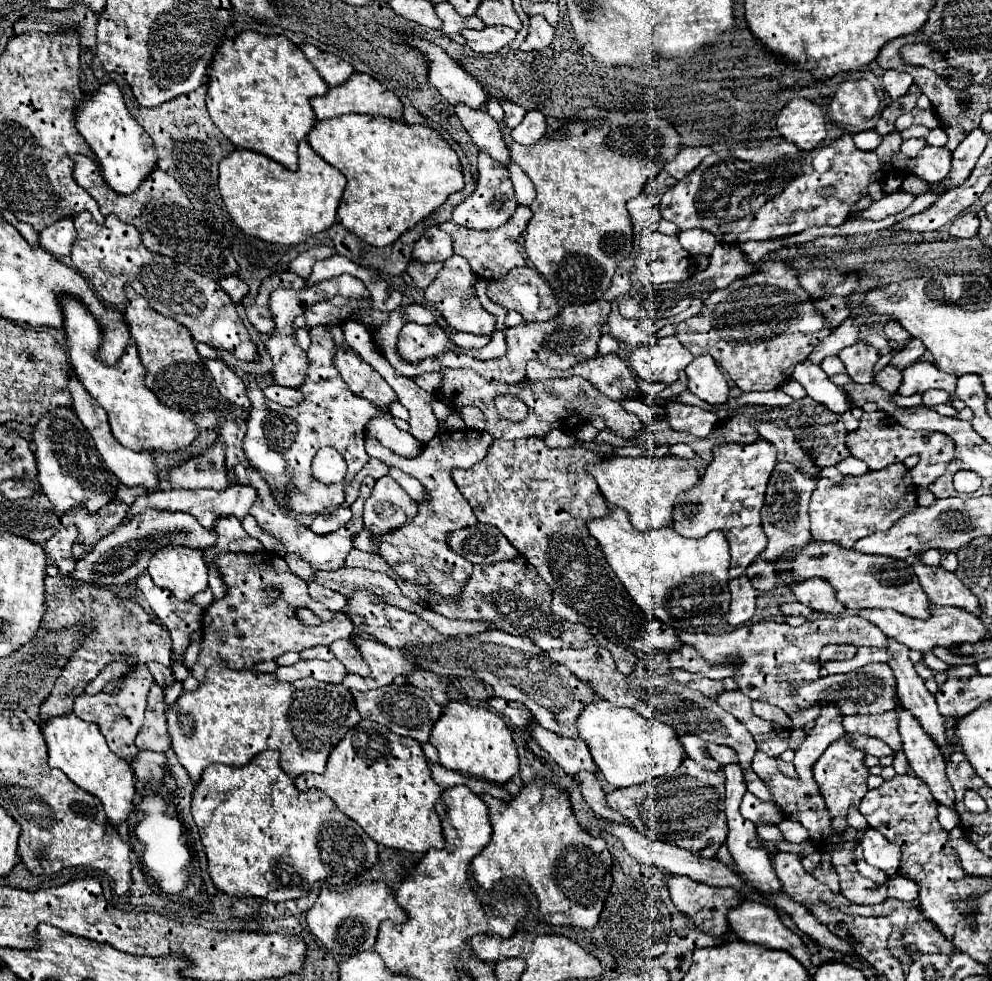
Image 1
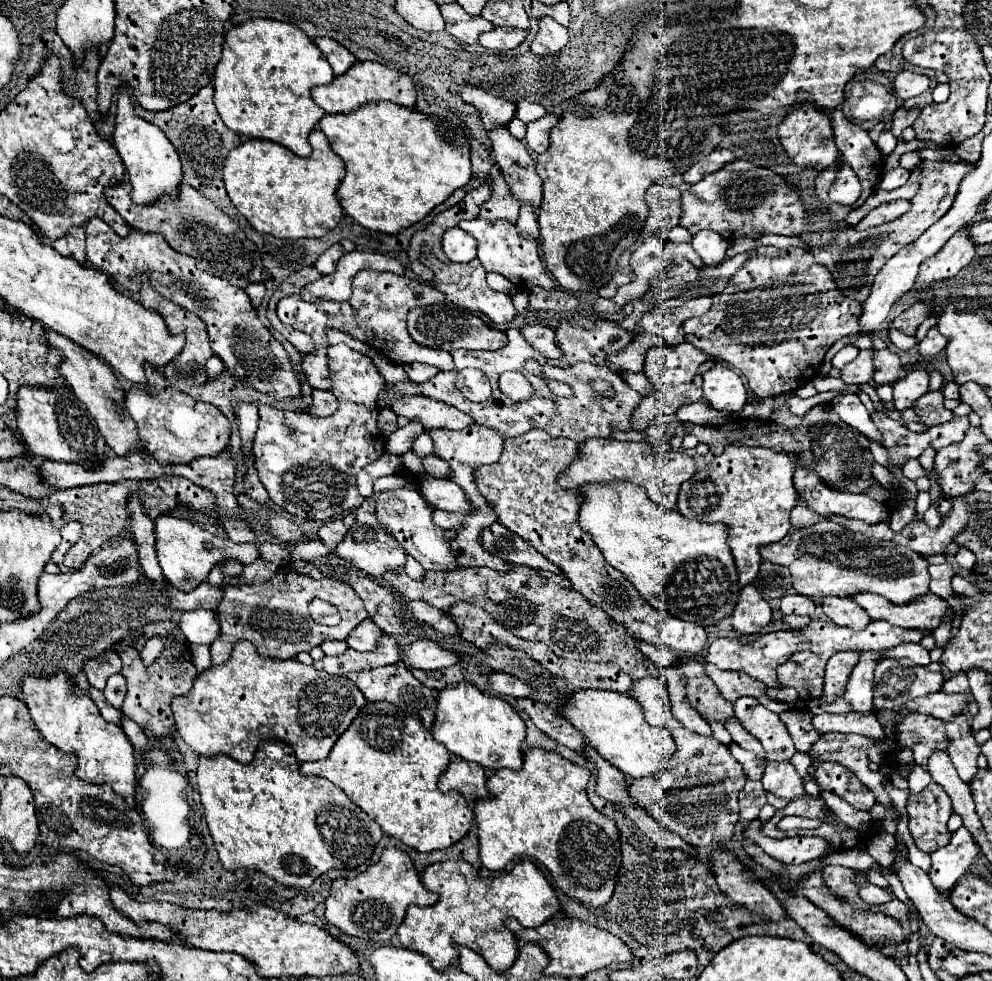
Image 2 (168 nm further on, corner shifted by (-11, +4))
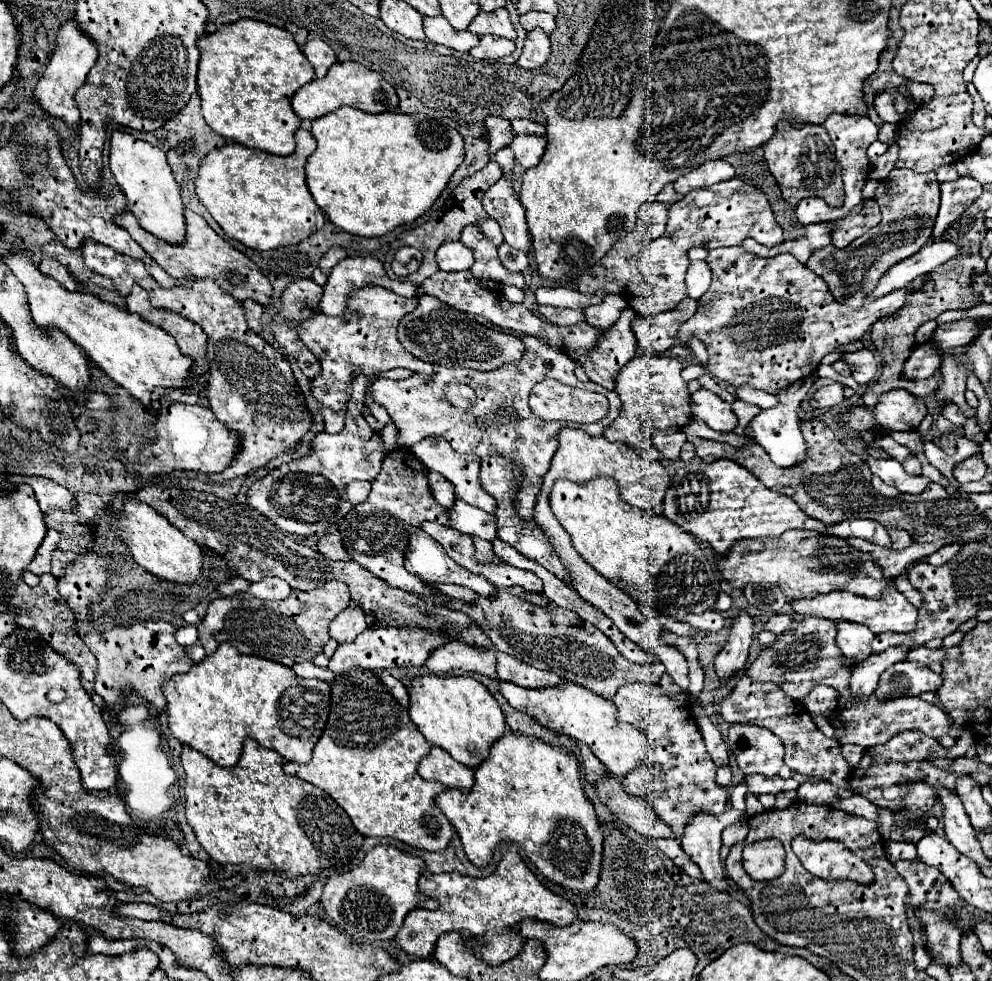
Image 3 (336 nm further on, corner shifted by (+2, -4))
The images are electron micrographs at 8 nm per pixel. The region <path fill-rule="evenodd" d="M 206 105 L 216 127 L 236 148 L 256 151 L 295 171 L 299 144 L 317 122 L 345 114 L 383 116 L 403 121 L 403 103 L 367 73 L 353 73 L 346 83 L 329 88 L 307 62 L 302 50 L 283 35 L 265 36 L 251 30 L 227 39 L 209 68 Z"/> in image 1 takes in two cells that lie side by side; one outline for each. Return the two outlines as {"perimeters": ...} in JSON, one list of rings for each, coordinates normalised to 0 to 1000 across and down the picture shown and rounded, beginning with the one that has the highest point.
{"perimeters":[[[[242,33],[220,49],[209,86],[210,116],[238,151],[268,158],[294,174],[300,172],[302,144],[309,143],[320,125],[313,102],[332,93],[300,47],[285,36]]],[[[356,74],[349,85],[332,90],[329,97],[315,99],[313,105],[320,124],[338,121],[348,116],[386,118],[395,124],[406,123],[406,105],[402,99],[370,74]]]]}

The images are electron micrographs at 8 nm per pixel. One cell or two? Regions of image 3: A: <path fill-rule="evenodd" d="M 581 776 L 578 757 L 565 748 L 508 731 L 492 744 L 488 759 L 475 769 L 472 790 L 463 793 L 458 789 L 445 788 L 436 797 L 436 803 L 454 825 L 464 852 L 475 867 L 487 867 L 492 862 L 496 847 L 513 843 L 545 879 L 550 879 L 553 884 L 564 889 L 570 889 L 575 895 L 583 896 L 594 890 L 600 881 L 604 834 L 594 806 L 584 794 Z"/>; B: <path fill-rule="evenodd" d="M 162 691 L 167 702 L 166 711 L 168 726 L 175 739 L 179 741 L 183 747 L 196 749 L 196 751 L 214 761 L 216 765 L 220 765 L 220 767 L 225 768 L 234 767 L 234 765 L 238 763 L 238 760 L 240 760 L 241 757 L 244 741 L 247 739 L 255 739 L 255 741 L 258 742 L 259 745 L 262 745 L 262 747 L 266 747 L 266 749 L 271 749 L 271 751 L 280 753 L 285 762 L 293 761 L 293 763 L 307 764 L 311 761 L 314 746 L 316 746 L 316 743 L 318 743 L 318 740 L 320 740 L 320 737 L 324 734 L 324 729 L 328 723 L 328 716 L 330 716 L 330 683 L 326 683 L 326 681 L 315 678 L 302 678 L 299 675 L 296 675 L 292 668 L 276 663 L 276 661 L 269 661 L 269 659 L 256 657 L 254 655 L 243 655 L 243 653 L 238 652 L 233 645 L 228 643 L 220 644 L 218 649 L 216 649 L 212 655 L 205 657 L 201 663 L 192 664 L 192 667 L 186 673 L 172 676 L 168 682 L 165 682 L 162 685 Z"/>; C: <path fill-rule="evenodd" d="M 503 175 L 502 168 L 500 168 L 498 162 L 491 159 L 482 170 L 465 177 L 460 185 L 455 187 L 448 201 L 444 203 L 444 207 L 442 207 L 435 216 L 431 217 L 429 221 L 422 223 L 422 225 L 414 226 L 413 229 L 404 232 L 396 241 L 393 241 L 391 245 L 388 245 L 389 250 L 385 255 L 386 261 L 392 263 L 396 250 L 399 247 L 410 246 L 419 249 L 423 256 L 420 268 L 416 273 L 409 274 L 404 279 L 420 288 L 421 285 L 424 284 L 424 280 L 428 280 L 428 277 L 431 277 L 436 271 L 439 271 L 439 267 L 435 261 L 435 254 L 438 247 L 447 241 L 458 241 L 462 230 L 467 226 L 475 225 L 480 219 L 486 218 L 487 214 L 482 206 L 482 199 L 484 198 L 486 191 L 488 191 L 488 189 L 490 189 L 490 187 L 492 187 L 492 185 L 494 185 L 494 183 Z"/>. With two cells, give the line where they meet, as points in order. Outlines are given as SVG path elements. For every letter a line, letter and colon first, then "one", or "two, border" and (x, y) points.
A: one
B: one
C: one

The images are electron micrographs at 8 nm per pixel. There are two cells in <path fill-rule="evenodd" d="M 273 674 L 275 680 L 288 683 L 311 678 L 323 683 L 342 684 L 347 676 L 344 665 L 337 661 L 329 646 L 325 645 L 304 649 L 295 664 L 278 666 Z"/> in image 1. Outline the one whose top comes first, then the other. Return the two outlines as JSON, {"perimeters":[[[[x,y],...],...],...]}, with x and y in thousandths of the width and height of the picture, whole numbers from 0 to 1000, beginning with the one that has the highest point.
{"perimeters":[[[[328,657],[314,660],[313,662],[306,662],[306,664],[303,664],[303,666],[301,666],[301,673],[324,672],[334,674],[334,672],[337,671],[337,666],[335,666],[332,659]]],[[[339,671],[334,674],[315,672],[300,673],[292,679],[280,679],[275,684],[277,693],[297,696],[299,693],[314,691],[321,695],[345,697],[350,689],[349,682]]]]}

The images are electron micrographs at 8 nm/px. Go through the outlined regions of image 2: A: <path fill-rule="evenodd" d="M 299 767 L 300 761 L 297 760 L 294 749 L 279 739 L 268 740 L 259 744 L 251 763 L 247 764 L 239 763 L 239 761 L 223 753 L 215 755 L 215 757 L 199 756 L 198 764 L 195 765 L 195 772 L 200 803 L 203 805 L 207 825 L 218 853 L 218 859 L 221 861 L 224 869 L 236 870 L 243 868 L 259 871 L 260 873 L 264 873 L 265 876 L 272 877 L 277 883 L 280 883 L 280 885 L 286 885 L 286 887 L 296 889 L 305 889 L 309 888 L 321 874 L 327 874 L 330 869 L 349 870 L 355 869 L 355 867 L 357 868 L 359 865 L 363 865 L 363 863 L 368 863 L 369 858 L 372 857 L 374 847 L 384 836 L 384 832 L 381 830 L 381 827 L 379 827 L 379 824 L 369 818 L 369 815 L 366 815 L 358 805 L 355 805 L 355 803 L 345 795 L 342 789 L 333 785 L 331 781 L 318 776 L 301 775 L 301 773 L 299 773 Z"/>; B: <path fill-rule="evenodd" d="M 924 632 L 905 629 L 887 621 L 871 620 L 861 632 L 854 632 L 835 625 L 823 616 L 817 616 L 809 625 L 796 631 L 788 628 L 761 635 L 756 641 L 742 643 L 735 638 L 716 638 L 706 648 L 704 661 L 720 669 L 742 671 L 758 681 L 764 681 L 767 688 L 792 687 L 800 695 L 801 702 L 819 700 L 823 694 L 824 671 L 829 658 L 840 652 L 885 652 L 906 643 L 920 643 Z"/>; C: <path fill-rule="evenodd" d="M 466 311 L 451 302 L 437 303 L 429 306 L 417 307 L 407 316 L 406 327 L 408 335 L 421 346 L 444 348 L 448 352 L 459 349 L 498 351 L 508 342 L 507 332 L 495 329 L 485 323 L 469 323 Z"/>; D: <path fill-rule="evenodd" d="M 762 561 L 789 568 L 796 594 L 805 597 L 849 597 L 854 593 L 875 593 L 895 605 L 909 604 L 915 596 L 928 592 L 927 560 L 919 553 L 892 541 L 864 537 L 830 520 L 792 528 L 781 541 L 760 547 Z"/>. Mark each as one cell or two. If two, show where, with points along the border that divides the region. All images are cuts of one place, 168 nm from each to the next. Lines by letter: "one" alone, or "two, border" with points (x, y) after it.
A: one
B: two, border (796, 631), (804, 635), (810, 645), (796, 651), (776, 669), (781, 686)
C: one
D: one

